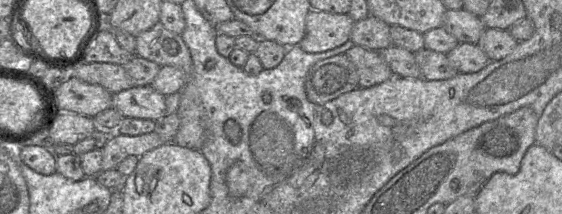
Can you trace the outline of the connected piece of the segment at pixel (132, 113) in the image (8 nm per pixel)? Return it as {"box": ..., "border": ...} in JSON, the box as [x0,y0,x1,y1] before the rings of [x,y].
{"box":[112,85,166,121],"border":[[[151,85],[133,86],[113,94],[112,107],[124,118],[157,121],[166,115],[165,95],[156,91]]]}

